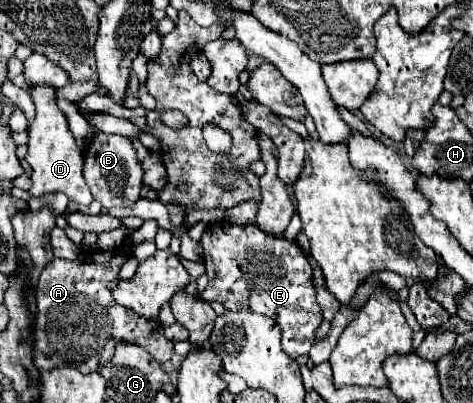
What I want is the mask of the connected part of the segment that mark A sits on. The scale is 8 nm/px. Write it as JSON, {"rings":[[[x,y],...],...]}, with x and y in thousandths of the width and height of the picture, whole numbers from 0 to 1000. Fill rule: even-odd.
{"rings":[[[275,615],[249,625],[186,625],[161,645],[114,640],[93,665],[80,700],[76,749],[76,854],[72,908],[80,923],[127,908],[148,908],[173,928],[207,923],[237,893],[245,844],[279,849],[304,864],[330,898],[351,898],[368,878],[368,854],[351,844],[342,804],[309,799],[288,774],[249,759],[237,739],[237,715],[249,700],[249,670],[271,640]],[[254,804],[254,824],[245,819]]]}

